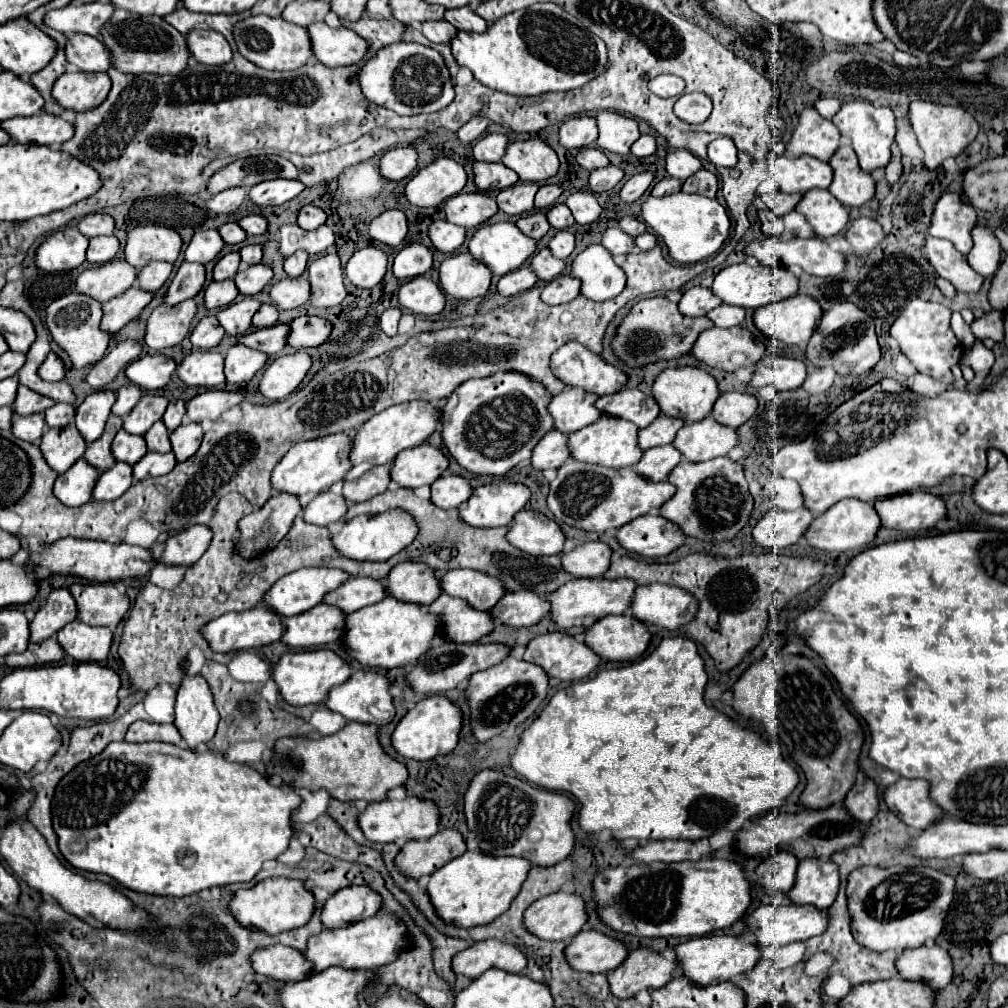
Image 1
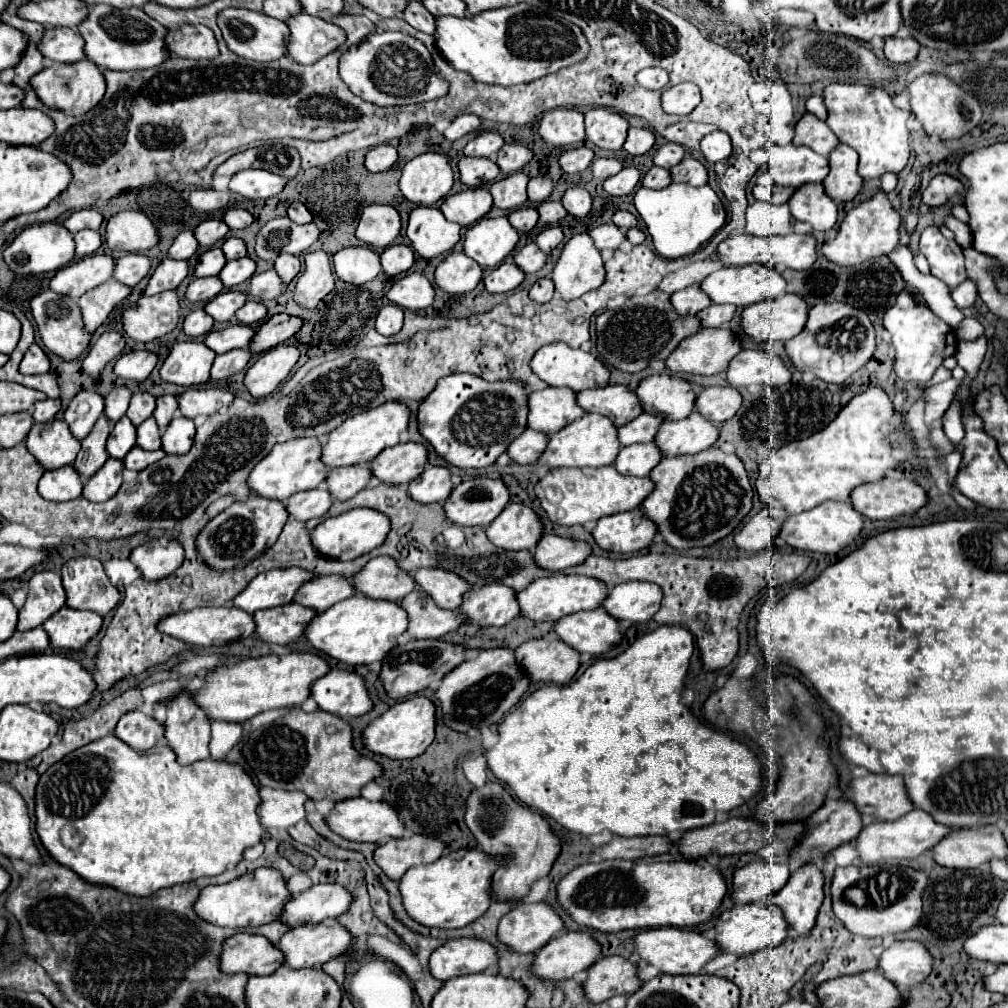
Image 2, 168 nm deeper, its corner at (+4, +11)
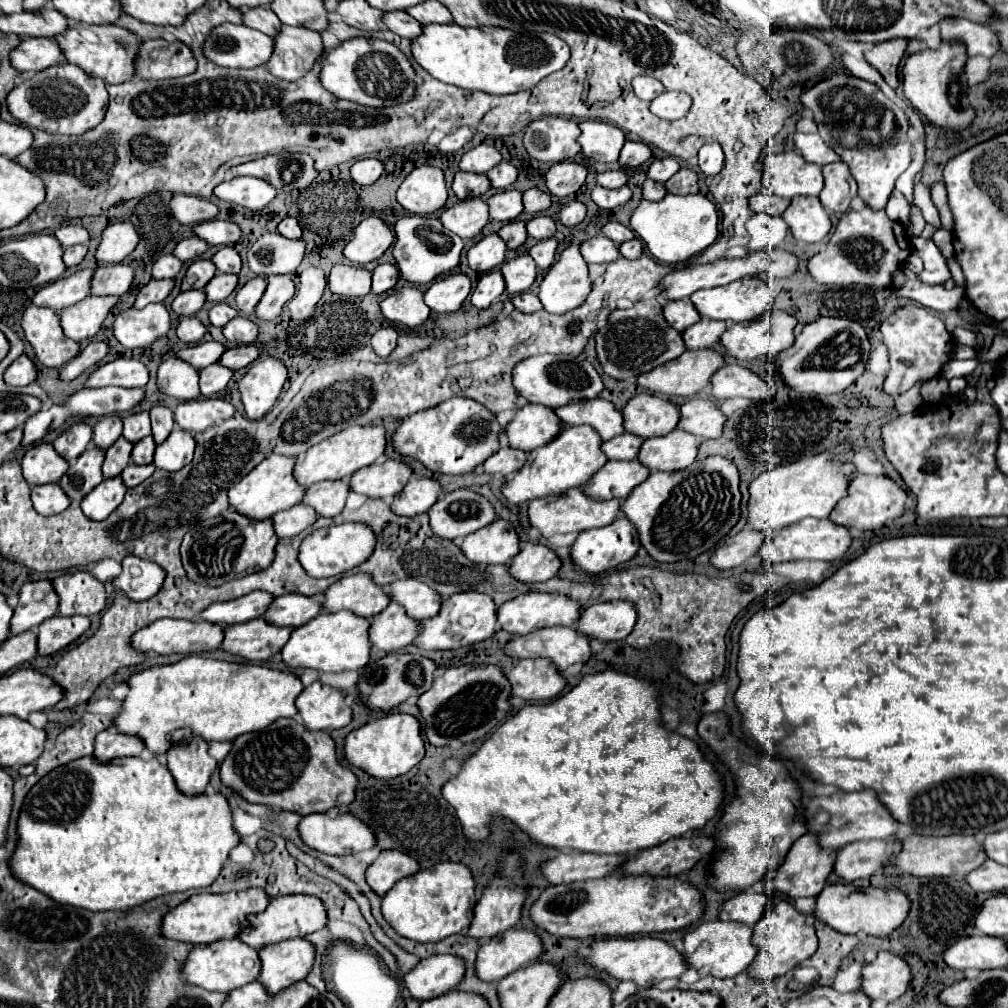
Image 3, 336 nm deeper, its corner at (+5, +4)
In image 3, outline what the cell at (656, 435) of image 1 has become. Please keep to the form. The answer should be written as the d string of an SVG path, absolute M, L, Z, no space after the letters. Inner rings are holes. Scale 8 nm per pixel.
M624 432L624 434L604 442L602 452L608 456L608 460L632 460L638 456L642 442L644 442L644 438Z

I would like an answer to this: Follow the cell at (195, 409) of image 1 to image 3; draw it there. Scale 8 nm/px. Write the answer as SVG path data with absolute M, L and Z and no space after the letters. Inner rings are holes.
M196 398L188 402L180 402L174 410L176 424L186 432L204 432L218 418L232 418L234 406L222 398Z

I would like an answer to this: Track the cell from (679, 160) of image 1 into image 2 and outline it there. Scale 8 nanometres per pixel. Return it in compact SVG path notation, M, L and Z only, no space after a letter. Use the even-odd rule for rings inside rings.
M665 143L663 147L659 147L657 155L653 157L653 163L655 163L657 167L671 169L671 167L675 167L683 157L685 157L685 151L683 151L681 145L677 145L677 143Z

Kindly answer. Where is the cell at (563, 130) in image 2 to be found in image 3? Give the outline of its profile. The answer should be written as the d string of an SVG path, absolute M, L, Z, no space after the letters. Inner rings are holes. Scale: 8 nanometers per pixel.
M540 118L526 128L524 146L538 162L562 162L580 152L580 128L568 118Z

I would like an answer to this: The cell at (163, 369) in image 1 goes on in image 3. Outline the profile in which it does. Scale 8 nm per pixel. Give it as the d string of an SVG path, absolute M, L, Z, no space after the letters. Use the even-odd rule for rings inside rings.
M118 358L114 362L106 362L90 374L86 388L102 388L102 386L122 386L122 388L142 388L148 382L148 368L140 360Z

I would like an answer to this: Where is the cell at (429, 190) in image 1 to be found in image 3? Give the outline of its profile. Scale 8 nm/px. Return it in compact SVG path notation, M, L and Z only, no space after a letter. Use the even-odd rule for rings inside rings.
M434 166L414 168L398 188L398 202L418 216L432 214L446 204L448 190L444 172Z

